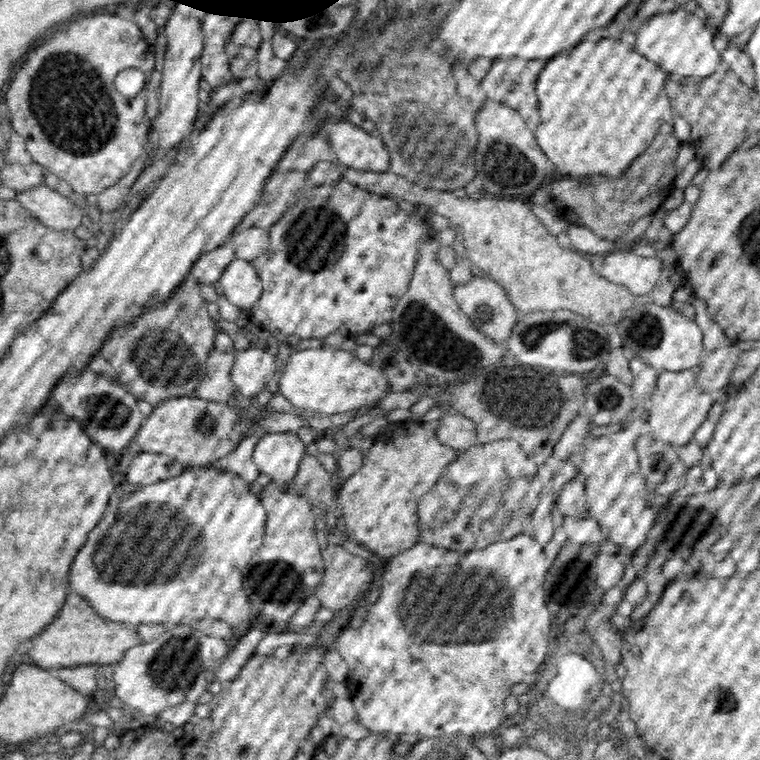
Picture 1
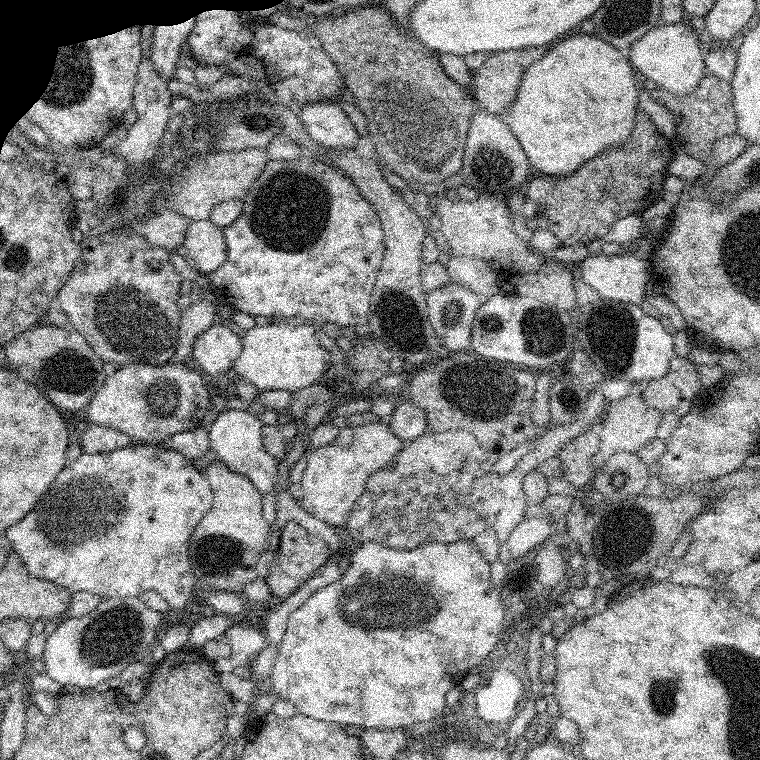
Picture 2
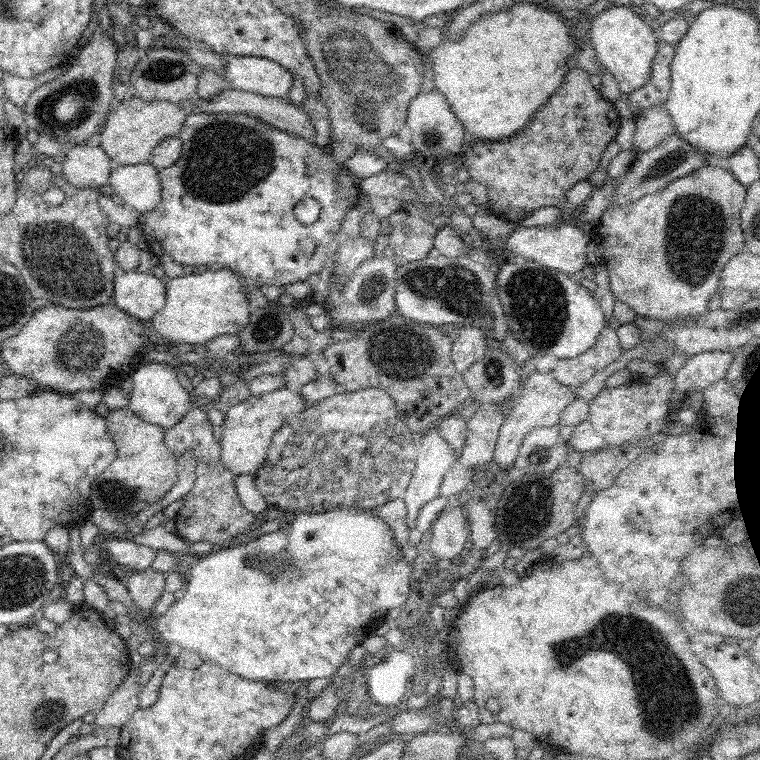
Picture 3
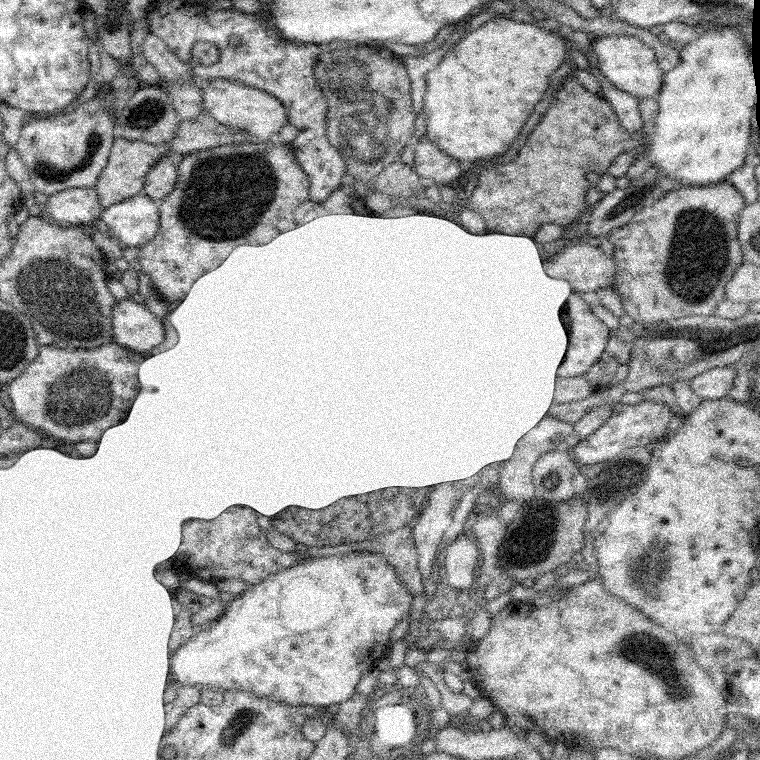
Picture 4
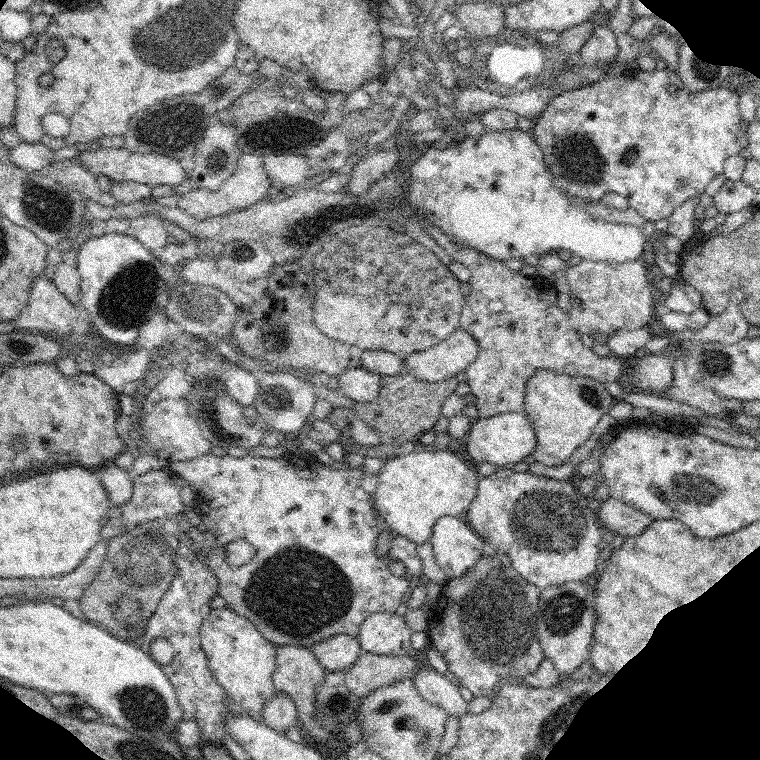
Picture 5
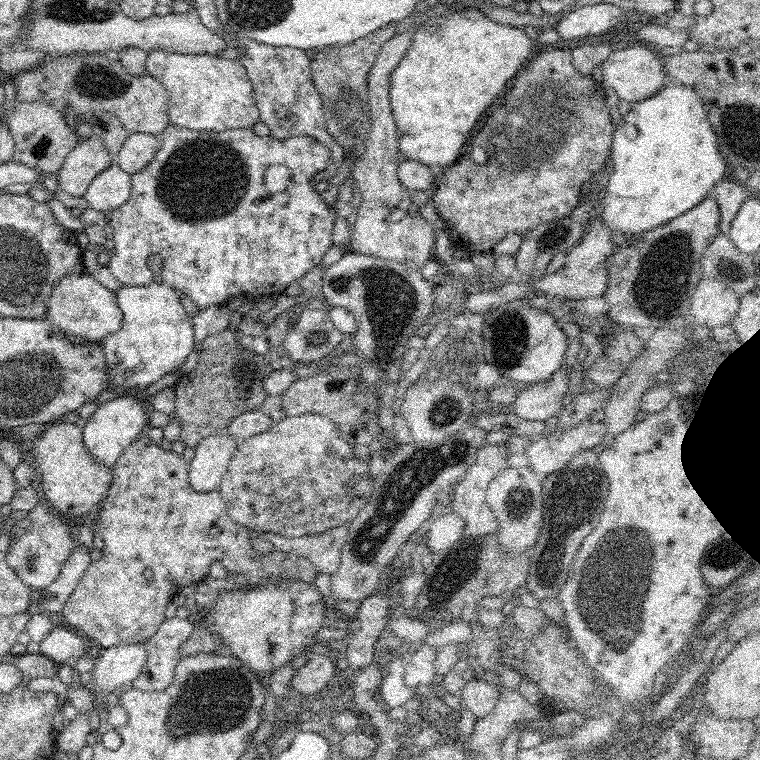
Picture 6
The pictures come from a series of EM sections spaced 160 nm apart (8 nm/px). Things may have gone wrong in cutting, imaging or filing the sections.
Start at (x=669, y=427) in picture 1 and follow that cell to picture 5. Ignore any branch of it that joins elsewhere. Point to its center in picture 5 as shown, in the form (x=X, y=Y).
(x=249, y=183)

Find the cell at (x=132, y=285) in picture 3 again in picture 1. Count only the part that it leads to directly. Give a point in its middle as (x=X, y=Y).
(x=253, y=368)

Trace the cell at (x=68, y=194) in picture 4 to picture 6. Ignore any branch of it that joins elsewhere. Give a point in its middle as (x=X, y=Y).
(x=9, y=173)

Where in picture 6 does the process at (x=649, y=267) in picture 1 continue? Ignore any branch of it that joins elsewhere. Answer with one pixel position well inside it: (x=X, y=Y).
(x=585, y=276)

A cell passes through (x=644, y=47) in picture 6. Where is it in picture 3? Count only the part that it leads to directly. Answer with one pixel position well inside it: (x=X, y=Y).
(x=624, y=41)

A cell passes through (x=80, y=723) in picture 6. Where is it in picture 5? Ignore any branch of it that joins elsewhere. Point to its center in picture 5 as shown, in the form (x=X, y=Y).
(x=732, y=194)

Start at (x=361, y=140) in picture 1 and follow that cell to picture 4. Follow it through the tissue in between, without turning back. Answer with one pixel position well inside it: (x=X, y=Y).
(x=233, y=104)

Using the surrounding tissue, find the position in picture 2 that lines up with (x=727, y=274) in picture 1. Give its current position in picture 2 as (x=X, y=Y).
(x=701, y=282)

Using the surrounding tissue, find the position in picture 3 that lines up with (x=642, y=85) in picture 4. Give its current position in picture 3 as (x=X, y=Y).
(x=643, y=72)

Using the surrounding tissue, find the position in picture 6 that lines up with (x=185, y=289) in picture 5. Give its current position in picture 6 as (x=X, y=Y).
(x=472, y=369)

